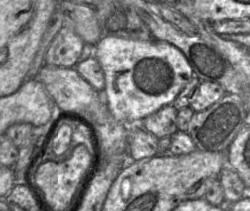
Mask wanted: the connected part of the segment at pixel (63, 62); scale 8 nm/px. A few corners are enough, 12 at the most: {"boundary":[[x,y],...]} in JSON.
{"boundary":[[62,26],[44,64],[75,67],[84,41]]}

